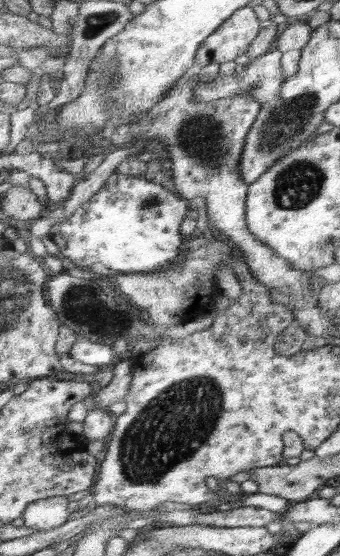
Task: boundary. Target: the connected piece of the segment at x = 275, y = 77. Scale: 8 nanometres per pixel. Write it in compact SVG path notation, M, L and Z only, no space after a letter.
M278 48L271 50L269 53L250 60L244 65L244 72L233 73L230 75L219 74L213 81L198 82L195 88L196 101L212 102L218 99L227 97L235 97L235 95L247 95L247 97L255 97L262 104L274 100L279 97L281 87L286 82L285 75L283 75L283 65L281 65L281 53Z

